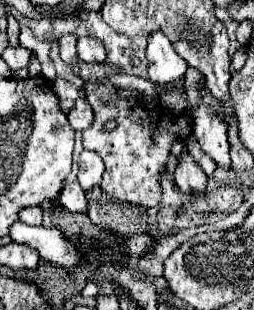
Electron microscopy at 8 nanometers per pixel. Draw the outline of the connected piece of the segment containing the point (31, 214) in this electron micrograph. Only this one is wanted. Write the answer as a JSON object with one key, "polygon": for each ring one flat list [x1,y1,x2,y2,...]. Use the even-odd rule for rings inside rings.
{"polygon":[[31,206,31,208,23,208,23,212,19,212,19,220,31,226,39,226,41,224,41,206]]}

